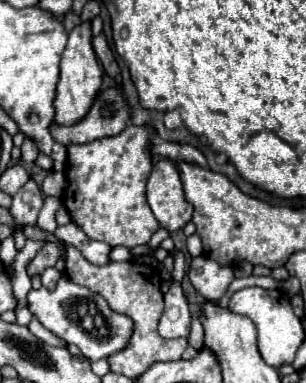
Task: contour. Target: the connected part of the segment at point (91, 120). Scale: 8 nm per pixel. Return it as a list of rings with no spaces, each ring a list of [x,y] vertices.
[[[116,89],[100,91],[94,107],[90,109],[88,117],[74,125],[50,125],[52,137],[62,145],[74,145],[74,143],[92,143],[102,137],[112,137],[124,131],[126,123],[130,119],[130,109],[124,105],[124,97]]]

